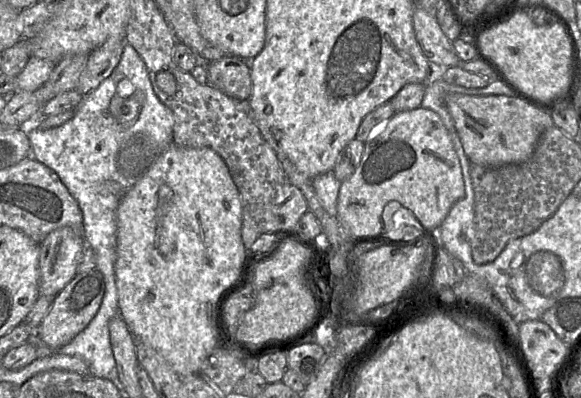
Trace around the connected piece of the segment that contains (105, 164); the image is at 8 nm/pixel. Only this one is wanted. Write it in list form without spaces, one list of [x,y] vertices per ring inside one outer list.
[[[126,43],[120,62],[111,75],[83,97],[70,121],[50,129],[36,127],[27,131],[31,157],[54,171],[77,201],[82,212],[86,246],[93,250],[96,259],[95,269],[99,270],[104,278],[105,293],[95,317],[73,340],[54,351],[82,359],[88,365],[90,377],[116,381],[117,368],[110,343],[109,322],[119,313],[115,281],[117,208],[124,195],[147,173],[156,159],[174,145],[174,123],[172,111],[161,103],[153,90],[146,64],[133,46]]]

